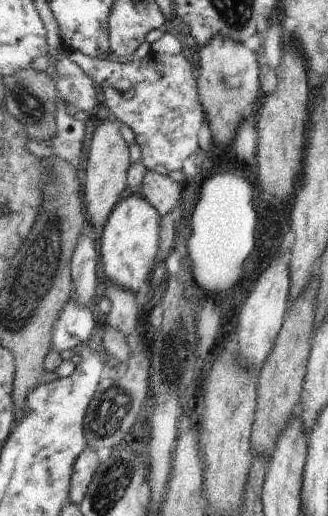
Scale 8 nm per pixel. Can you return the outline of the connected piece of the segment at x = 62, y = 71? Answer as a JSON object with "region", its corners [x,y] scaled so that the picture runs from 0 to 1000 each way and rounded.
{"region":[[[207,110],[165,120],[171,128],[171,165],[198,202],[232,205],[241,215],[284,219],[302,205],[284,155],[235,130]]]}

